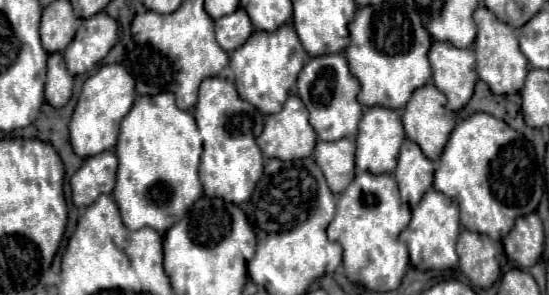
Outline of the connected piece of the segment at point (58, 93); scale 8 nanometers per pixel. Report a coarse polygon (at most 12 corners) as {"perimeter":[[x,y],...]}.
{"perimeter":[[61,53],[49,54],[45,100],[69,102],[73,76]]}

